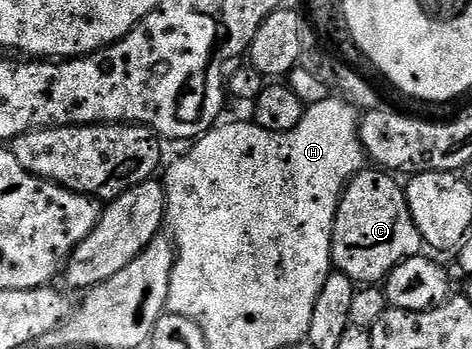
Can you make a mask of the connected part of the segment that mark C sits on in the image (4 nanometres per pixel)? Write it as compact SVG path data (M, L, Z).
M364 169L347 183L343 197L339 199L335 230L331 233L331 261L336 271L344 270L353 281L359 282L355 284L382 283L401 263L424 253L425 243L419 225L415 222L413 207L407 203L404 187L398 186L391 178L394 177L382 169Z

